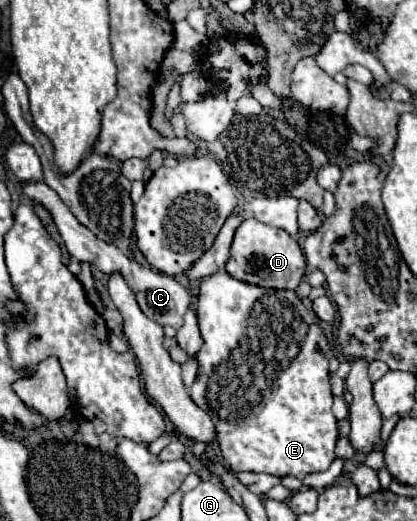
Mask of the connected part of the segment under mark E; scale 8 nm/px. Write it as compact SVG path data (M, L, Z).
M226 270L202 280L198 294L198 324L204 346L198 352L198 376L190 386L190 398L214 422L216 442L234 470L266 472L274 476L304 478L310 472L324 472L336 458L338 420L332 414L332 388L328 360L332 348L312 310L294 290L262 288L240 282Z

